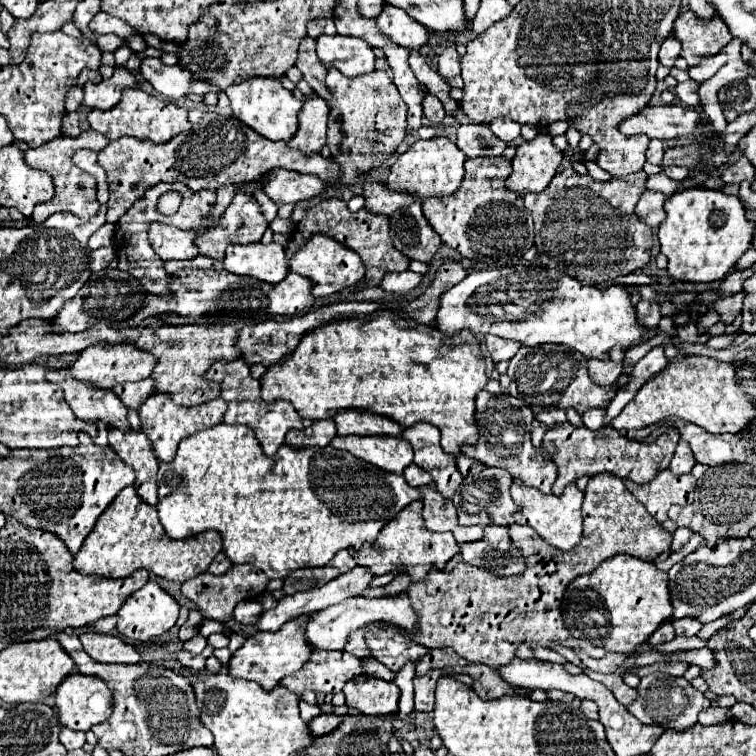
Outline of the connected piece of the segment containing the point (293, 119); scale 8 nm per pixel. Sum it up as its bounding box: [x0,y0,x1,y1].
[225,77,303,141]

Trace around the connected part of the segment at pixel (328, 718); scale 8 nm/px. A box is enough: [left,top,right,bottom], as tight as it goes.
[309,713,343,735]

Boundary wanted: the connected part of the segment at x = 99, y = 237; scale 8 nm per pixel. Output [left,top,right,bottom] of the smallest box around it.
[89,223,115,251]

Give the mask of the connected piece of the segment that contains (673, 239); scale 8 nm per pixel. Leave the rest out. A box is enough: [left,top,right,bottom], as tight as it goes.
[659,189,755,283]

